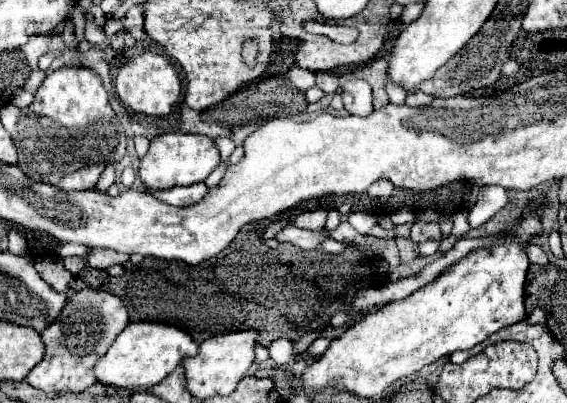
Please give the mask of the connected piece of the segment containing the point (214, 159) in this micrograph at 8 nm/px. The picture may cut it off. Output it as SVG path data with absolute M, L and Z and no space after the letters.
M170 131L170 133L158 135L150 143L148 153L140 159L138 175L140 175L146 191L156 193L156 191L168 191L172 187L182 187L182 185L192 185L192 183L204 181L218 163L220 163L220 153L210 137L192 135L192 133L184 133L184 131L178 131L178 133Z

